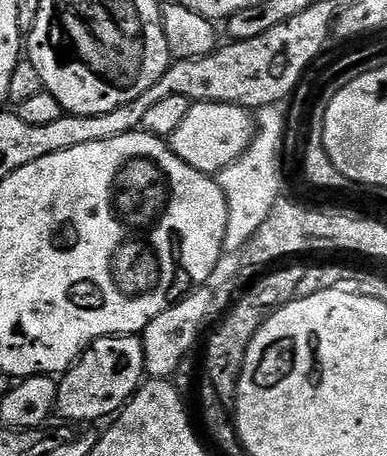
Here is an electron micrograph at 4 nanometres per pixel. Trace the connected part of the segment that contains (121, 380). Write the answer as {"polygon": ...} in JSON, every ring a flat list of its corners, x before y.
{"polygon":[[138,335,97,338,58,381,56,413,62,414,69,422,97,422,105,417,108,419,116,415,136,394,145,377,143,344]]}

